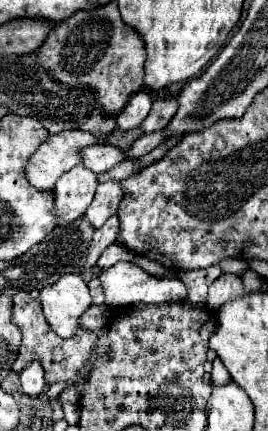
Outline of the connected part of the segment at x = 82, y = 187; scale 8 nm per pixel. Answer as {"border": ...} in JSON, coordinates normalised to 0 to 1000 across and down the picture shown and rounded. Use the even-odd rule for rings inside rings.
{"border":[[[272,387],[205,429],[205,490],[220,499],[220,522],[265,517],[317,494],[347,466],[362,434],[362,406],[325,397],[325,387]]]}

